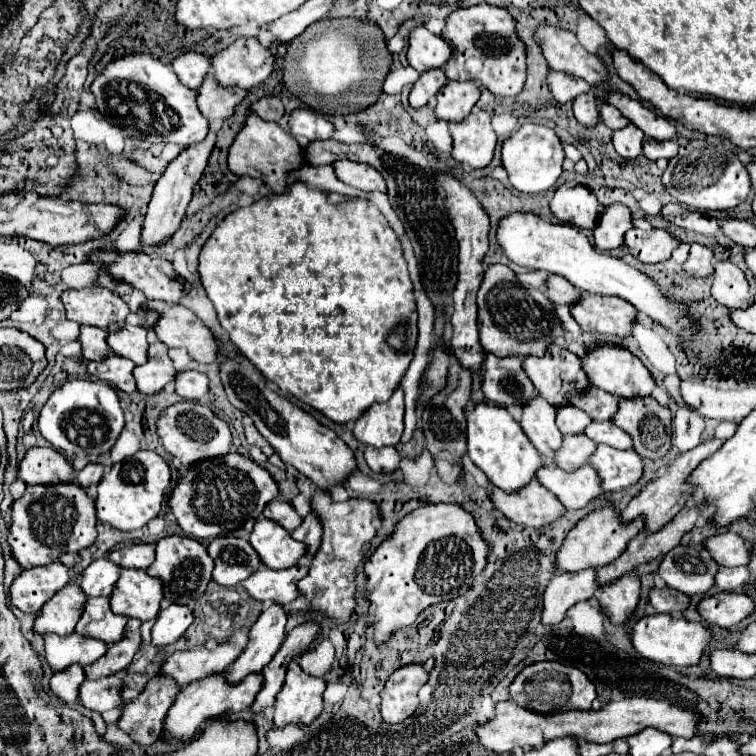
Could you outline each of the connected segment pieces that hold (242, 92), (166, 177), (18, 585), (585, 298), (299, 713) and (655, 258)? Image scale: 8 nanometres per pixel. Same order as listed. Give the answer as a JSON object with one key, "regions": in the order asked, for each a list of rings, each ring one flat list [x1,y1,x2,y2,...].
{"regions":[[[208,73,202,85,198,87,196,103,198,103,200,113,214,127,216,123,228,119,234,113,234,107,242,101,242,97,246,97,246,93,248,91,240,87,220,87,216,79]],[[210,131,204,141,188,145,166,167,166,171,162,173,162,177,154,185,154,195,152,195,152,201,148,203,148,211,146,211,146,217,144,217,142,237,140,237,140,241,144,245,160,245,178,229,182,217,186,215,186,207,188,207,188,203,192,199,192,189,198,183,198,179,200,179,200,175,202,175,202,171,204,171,204,167,208,163,208,157,210,157,210,153,214,149,214,143,216,143,216,133]],[[62,563,24,569,10,587,12,605,24,613,38,613,42,605,68,583,68,569]],[[582,293,582,297,570,305,572,317,582,331,626,337,630,325,636,319,634,305,622,301,622,297,598,297,594,293]],[[290,661,286,681,274,703,274,725,284,727,288,723,310,725,324,709,322,693,326,681,302,671,296,661]],[[630,229,624,237,624,245,642,263,662,263,670,259,678,241,668,231]]]}

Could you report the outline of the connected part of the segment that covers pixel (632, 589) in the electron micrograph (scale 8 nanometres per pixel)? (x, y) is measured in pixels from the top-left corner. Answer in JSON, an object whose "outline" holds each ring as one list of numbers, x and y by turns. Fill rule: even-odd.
{"outline":[[626,573,626,577,618,577,618,581,600,587,598,603,612,623,624,623,638,603,638,593,640,581,636,573]]}

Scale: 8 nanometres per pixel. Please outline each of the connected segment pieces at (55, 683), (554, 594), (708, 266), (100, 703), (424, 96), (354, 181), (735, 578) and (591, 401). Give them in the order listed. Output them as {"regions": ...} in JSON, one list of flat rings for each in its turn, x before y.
{"regions":[[[70,665,70,669,64,669,62,673,52,673,50,677,50,689,54,695,58,695,66,703,78,701,78,687,84,681,84,671,80,665]],[[582,569,582,573,558,573,552,577,544,593,544,625,556,625,566,611,578,601,590,599,598,591,596,569]],[[692,243,690,245,690,255,688,255,688,259,684,261,682,267,692,277,708,277,714,271,712,269,712,259,714,259,714,255,708,247,704,247,700,243]],[[106,677,106,679,98,679,98,681,84,681,82,689,80,689,80,705,86,709,92,709,92,711,98,711,98,713,110,711,120,703,120,695,118,695,120,687,122,687,122,681,116,677]],[[428,69,426,73,420,73,420,79,410,91,410,105,414,109,424,107,442,89,442,85,446,85,446,81,448,79,442,69]],[[342,159,342,161,336,161,332,167,336,177,350,187,356,187,362,191,386,191,384,177,366,163]],[[720,567,718,569,718,577,714,577,714,585,720,591,734,591,736,587,740,587,746,579,748,579,748,569,746,567,734,567,734,569,726,569]],[[590,387,590,393,582,393,582,397,574,397,574,405,584,409,594,421,606,421,616,413,618,397,598,387]]]}

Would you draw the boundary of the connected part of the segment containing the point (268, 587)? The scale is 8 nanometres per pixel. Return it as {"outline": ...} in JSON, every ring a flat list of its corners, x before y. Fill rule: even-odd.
{"outline":[[294,565,282,571,260,567,254,575,242,581,242,585,258,601,276,601,276,603,288,605,290,601,300,597,296,583,302,577,306,577,306,571,308,567,302,567,302,565]]}

